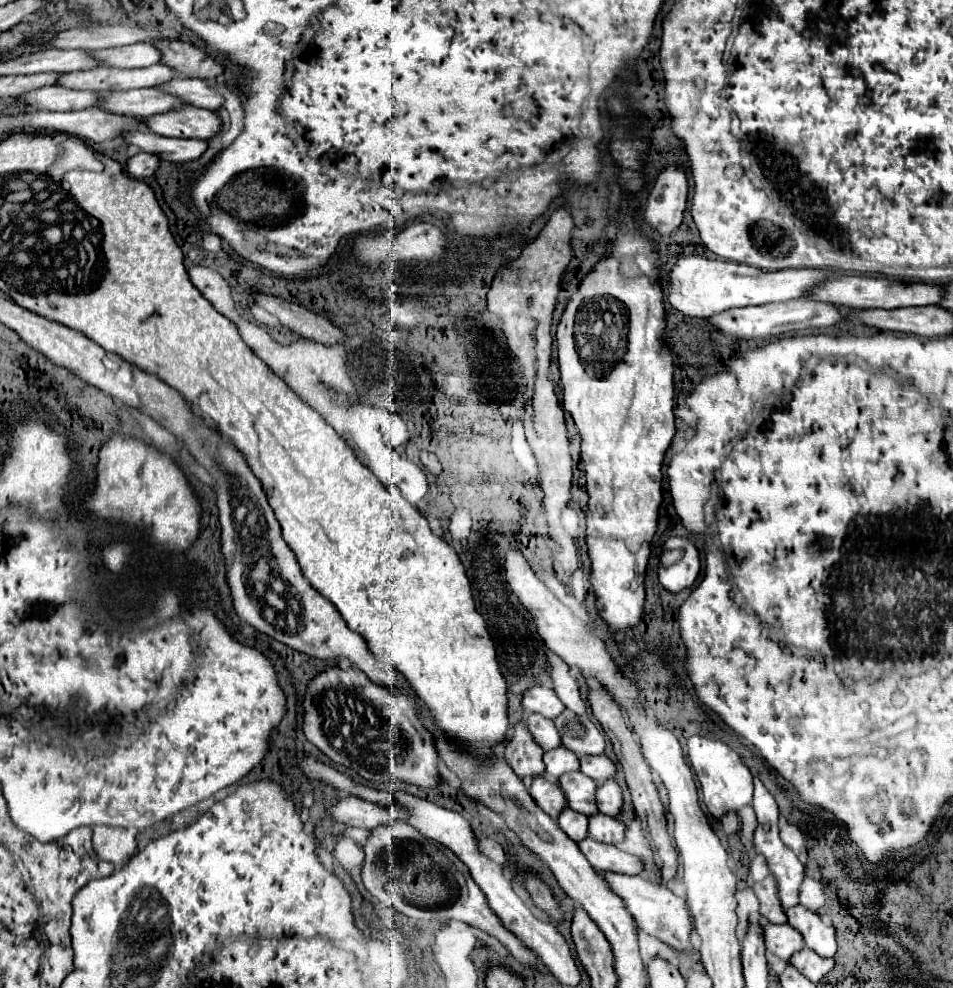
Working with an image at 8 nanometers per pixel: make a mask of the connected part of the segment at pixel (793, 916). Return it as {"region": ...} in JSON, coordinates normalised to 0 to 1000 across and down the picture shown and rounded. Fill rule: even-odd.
{"region":[[[842,916],[823,920],[827,934],[839,942],[839,946],[844,948],[844,954],[848,961],[856,963],[863,969],[875,969],[877,965],[877,942],[875,938],[865,932],[860,926],[848,922]]]}

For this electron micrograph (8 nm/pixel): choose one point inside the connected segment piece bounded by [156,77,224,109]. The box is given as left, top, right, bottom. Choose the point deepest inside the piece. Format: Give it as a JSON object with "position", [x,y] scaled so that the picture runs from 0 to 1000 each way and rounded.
{"position":[199,92]}

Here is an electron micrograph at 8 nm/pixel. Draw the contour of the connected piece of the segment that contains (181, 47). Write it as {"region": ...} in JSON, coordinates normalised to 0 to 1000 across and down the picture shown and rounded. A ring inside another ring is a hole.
{"region":[[[168,39],[159,41],[168,54],[168,64],[183,70],[187,76],[195,78],[208,78],[208,76],[233,76],[233,68],[220,60],[212,50],[206,50],[199,44],[193,44],[189,39]]]}

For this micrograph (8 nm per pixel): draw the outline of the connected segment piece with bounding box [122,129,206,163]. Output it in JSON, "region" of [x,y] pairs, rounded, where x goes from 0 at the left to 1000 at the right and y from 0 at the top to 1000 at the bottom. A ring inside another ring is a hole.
{"region":[[[132,133],[128,141],[134,147],[147,149],[147,153],[166,157],[168,163],[176,165],[195,165],[208,161],[216,153],[216,145],[208,141],[178,141],[170,137],[162,137],[159,133]]]}

